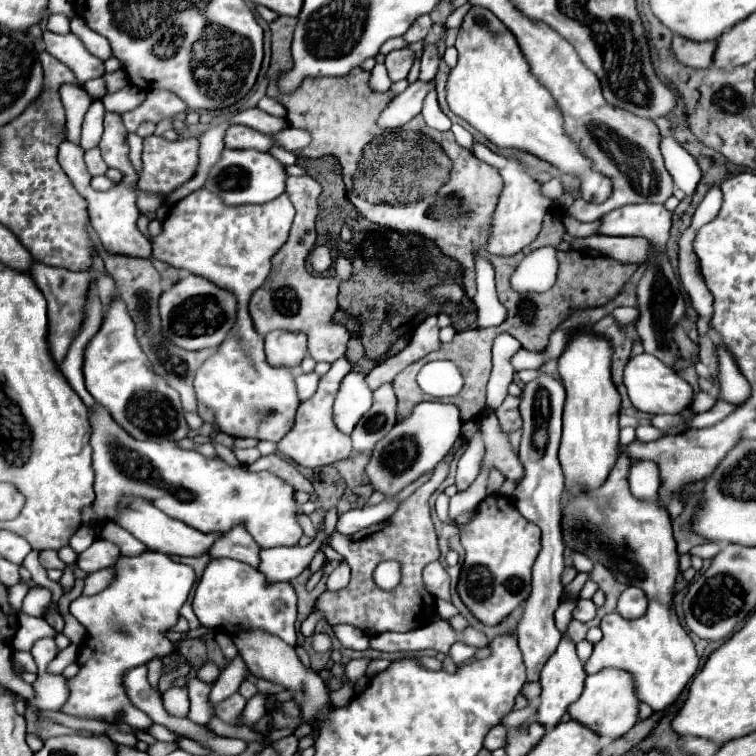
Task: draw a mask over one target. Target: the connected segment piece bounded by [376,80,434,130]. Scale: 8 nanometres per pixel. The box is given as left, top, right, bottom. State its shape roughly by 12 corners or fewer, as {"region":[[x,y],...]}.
{"region":[[434,80],[410,84],[378,116],[380,128],[400,128],[422,110]]}

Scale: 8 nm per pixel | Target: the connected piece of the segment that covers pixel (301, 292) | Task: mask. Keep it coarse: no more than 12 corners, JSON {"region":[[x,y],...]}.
{"region":[[288,178],[296,218],[250,300],[254,328],[304,332],[316,362],[346,352],[340,280],[312,276],[320,184]]}

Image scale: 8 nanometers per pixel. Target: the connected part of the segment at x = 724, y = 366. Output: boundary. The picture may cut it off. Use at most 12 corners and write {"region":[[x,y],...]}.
{"region":[[722,344],[718,346],[720,398],[750,398],[748,380]]}

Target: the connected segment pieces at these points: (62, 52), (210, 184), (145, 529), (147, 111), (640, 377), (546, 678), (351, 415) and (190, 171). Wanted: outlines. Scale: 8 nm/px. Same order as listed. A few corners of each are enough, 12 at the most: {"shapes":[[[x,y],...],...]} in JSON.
{"shapes":[[[44,32],[46,50],[76,74],[78,82],[102,76],[74,34]],[[224,148],[206,190],[226,206],[284,192],[284,166],[256,150]],[[128,498],[118,524],[150,550],[208,554],[222,534],[204,534],[148,500]],[[150,90],[144,104],[124,112],[128,132],[140,122],[158,124],[186,112],[186,104],[172,92]],[[658,358],[624,366],[632,404],[646,414],[680,414],[692,388]],[[562,602],[562,640],[542,668],[536,720],[556,726],[584,690],[584,664],[566,638],[576,602]],[[350,372],[334,400],[334,424],[350,434],[372,406],[364,374]],[[143,140],[139,188],[168,196],[194,176],[198,140]]]}

